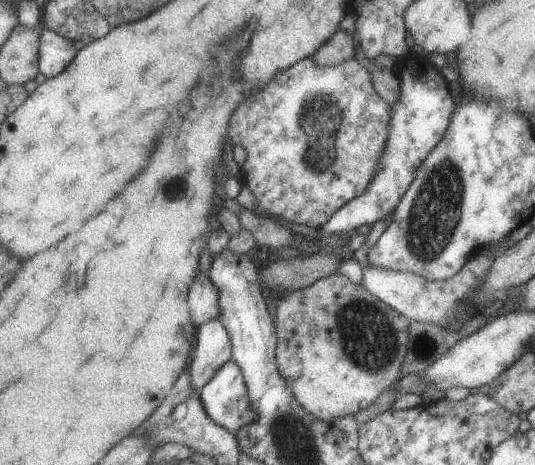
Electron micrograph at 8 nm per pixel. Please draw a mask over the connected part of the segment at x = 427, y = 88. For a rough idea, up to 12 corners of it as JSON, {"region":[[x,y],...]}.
{"region":[[397,60],[399,99],[367,187],[317,230],[341,235],[394,212],[453,113],[439,69]]}

